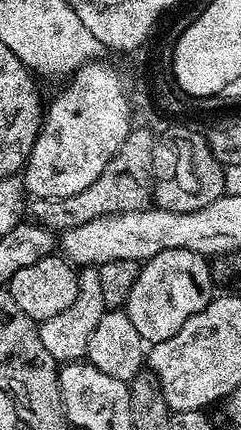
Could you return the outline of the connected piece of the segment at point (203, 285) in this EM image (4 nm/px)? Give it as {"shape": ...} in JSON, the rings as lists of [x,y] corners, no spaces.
{"shape":[[[183,248],[159,252],[159,256],[151,256],[144,262],[135,280],[135,288],[131,288],[131,296],[127,296],[123,309],[131,324],[135,324],[135,332],[139,332],[146,344],[170,340],[191,316],[207,307],[215,297],[214,271],[211,266],[209,271],[205,262],[208,262],[206,255]]]}

